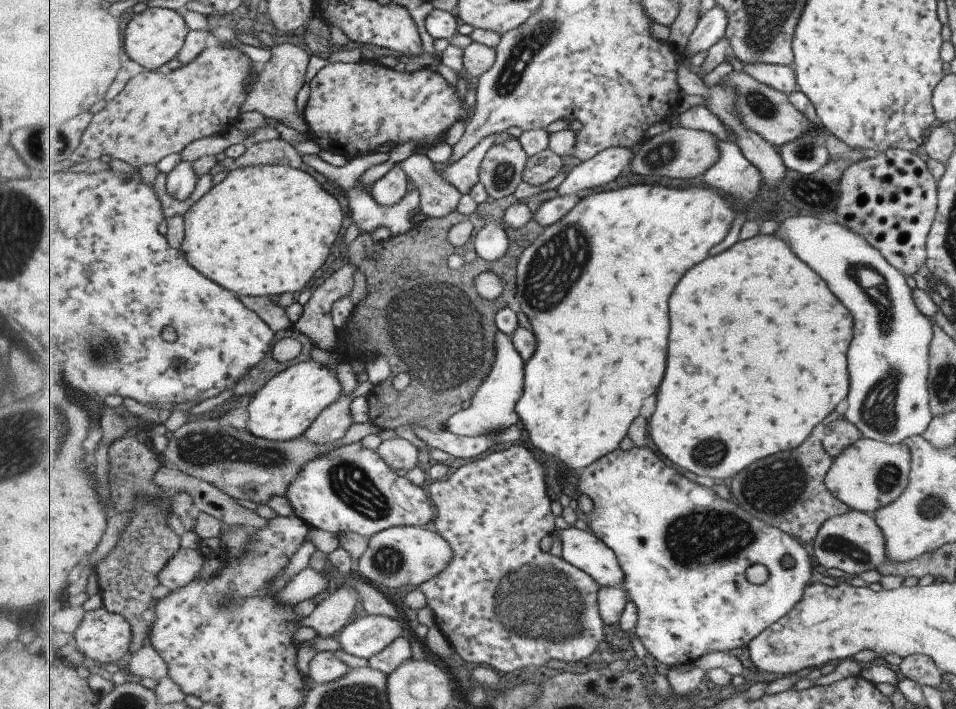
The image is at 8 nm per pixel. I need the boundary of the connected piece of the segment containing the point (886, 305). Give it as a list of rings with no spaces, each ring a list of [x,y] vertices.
[[[800,212],[796,218],[785,219],[774,234],[787,240],[787,244],[791,244],[791,248],[799,252],[803,260],[807,260],[811,269],[826,281],[846,308],[855,312],[855,340],[851,340],[851,356],[847,356],[847,360],[851,360],[851,396],[847,396],[849,406],[844,419],[854,424],[863,438],[885,444],[901,443],[907,437],[920,435],[932,419],[926,378],[933,330],[931,320],[913,304],[905,277],[887,264],[881,254],[858,233],[837,223],[823,222],[813,213]]]

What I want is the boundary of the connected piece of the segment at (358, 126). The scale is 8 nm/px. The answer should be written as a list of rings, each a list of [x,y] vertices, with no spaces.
[[[340,60],[319,70],[309,86],[310,96],[304,108],[304,117],[312,140],[322,150],[352,159],[375,153],[379,146],[387,143],[392,143],[394,147],[412,142],[417,150],[421,147],[433,148],[443,142],[446,132],[455,122],[468,124],[472,119],[467,116],[464,100],[457,97],[456,88],[450,86],[441,74],[429,69],[429,66],[413,72],[399,72],[378,61],[347,63]]]

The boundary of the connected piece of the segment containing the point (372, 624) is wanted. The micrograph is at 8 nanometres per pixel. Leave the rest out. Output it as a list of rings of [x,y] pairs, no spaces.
[[[367,614],[346,625],[340,633],[339,642],[344,652],[369,661],[401,637],[403,626],[399,620],[385,614]]]

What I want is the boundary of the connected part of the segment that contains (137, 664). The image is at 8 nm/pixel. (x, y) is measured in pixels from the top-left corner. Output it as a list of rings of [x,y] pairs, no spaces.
[[[150,642],[145,644],[139,652],[129,654],[125,662],[129,671],[140,676],[142,680],[153,679],[159,682],[169,674],[169,664]]]

